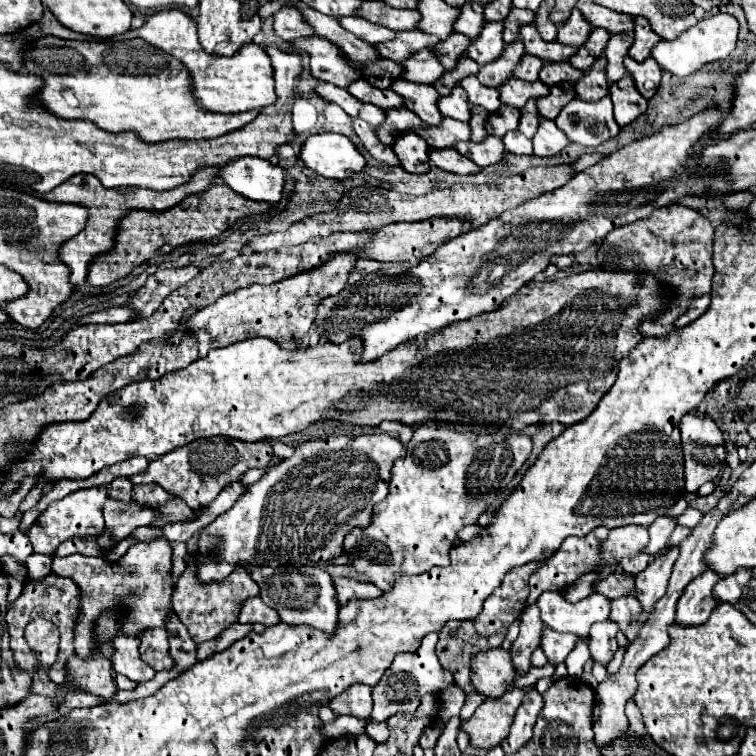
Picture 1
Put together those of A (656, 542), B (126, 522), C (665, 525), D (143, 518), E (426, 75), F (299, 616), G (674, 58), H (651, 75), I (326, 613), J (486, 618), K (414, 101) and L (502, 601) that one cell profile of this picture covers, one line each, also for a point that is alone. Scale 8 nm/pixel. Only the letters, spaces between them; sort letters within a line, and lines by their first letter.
A C
B D
E
F I
G
H
J L
K

